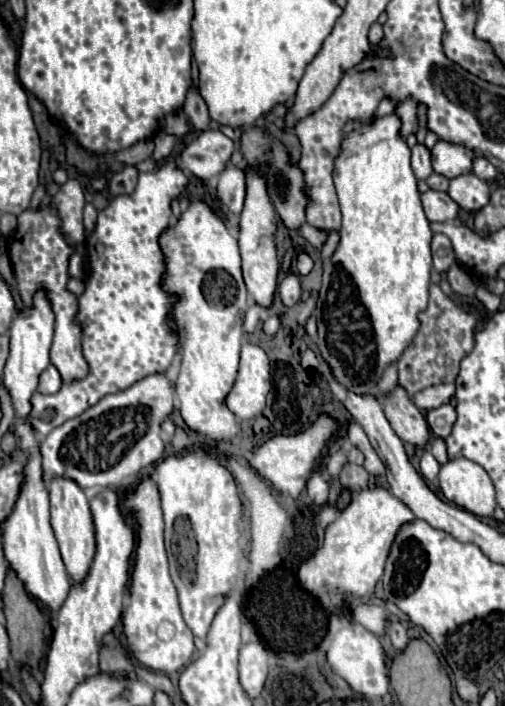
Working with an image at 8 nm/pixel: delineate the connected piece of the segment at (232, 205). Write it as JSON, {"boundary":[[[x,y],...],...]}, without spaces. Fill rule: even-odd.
{"boundary":[[[228,165],[220,173],[218,197],[226,203],[229,212],[237,216],[240,215],[246,197],[246,173],[238,167]]]}

